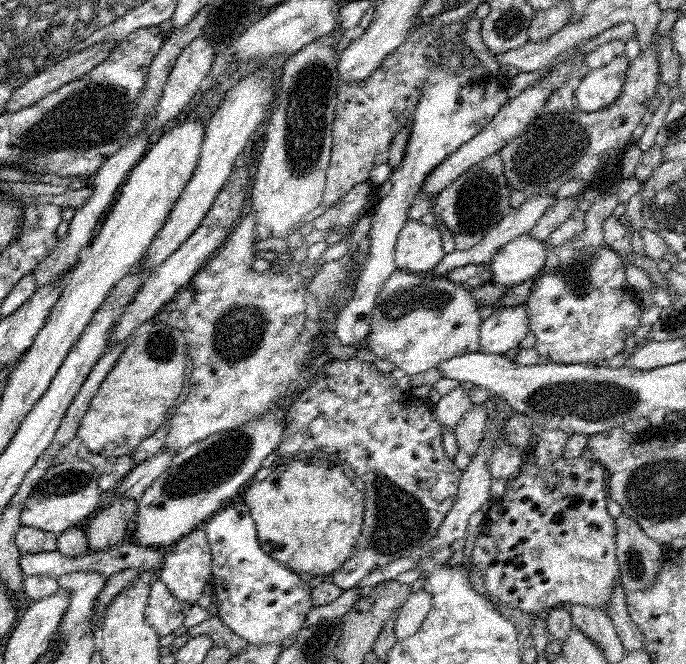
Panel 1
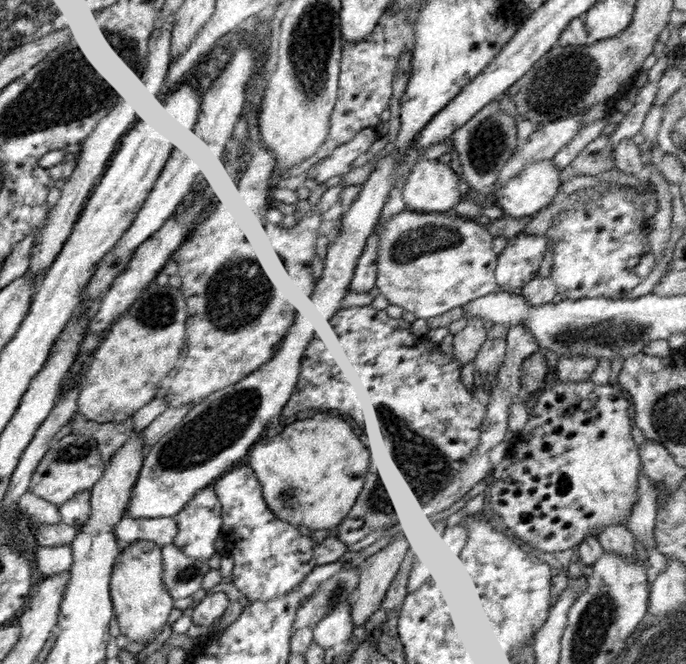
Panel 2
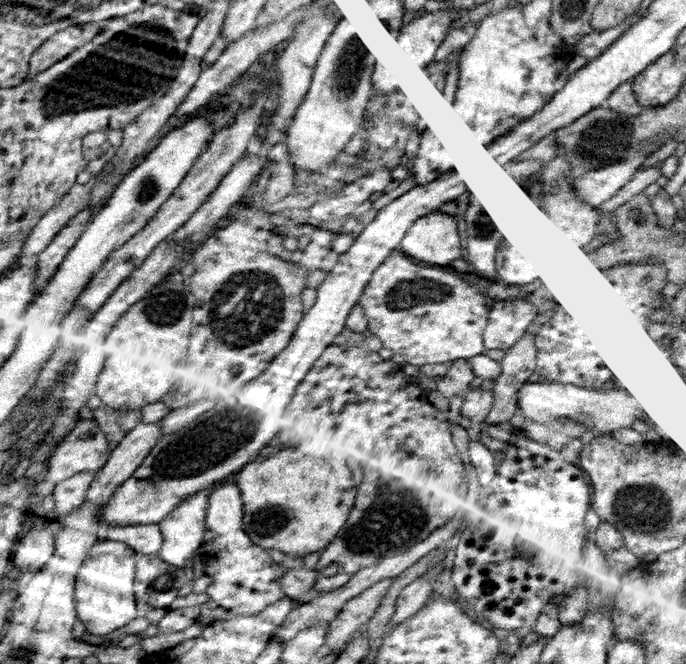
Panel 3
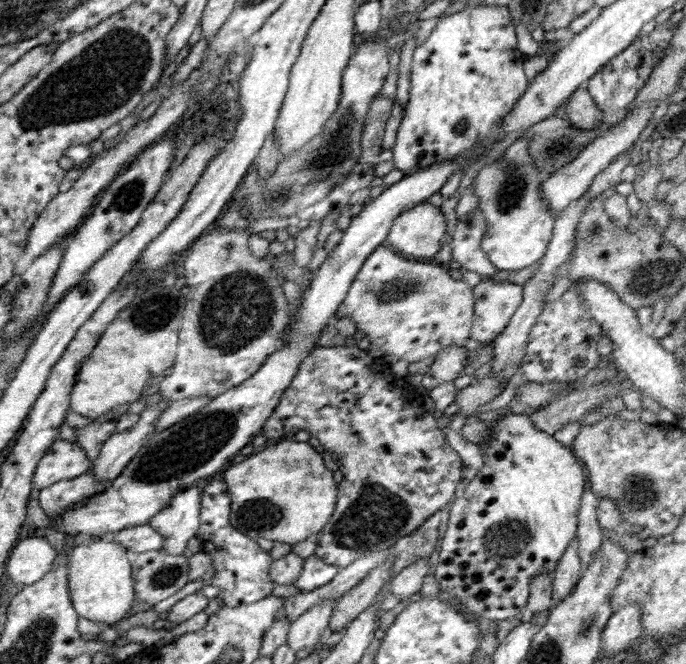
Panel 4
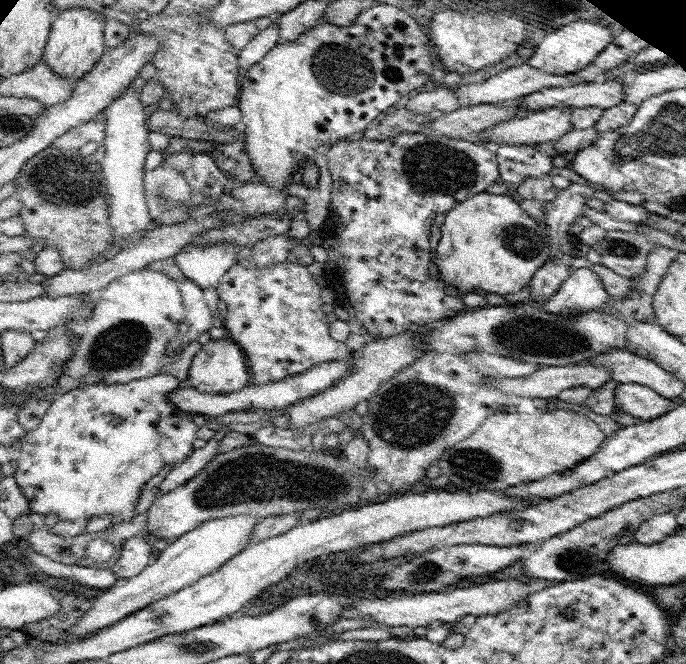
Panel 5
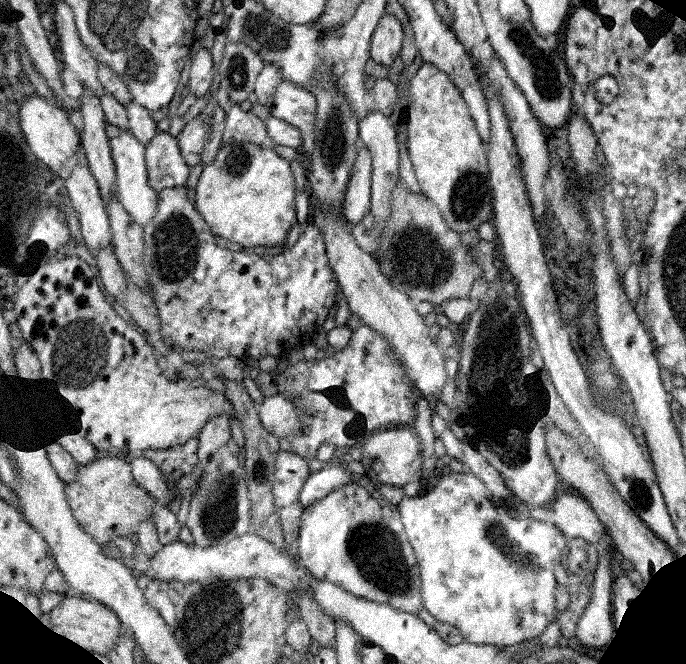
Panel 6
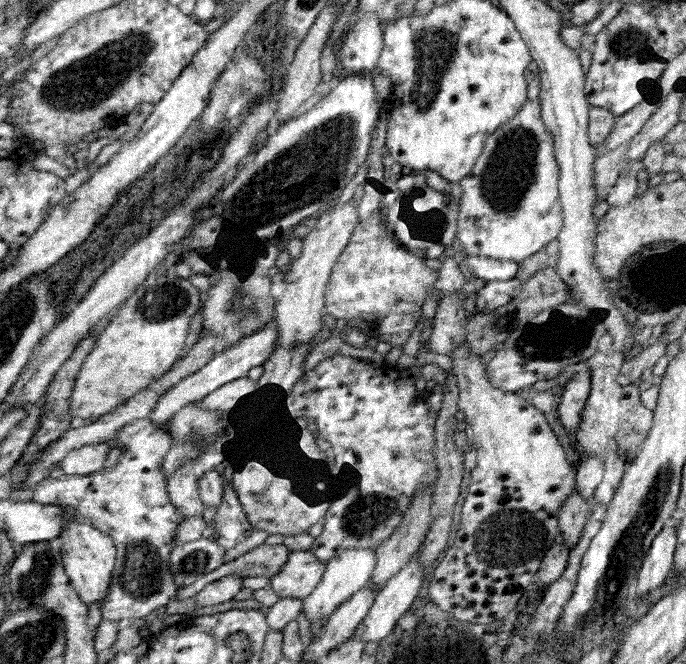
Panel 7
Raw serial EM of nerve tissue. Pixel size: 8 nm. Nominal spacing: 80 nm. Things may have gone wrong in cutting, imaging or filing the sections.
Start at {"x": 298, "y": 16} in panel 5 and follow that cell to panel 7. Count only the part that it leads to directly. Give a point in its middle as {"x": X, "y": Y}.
{"x": 575, "y": 513}

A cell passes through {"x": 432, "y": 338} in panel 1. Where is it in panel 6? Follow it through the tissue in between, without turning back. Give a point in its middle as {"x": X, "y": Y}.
{"x": 357, "y": 390}

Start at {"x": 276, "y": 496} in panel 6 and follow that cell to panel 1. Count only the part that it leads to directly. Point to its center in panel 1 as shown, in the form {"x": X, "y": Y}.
{"x": 504, "y": 331}

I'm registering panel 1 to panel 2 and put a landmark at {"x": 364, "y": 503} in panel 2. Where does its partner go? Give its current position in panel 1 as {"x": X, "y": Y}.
{"x": 357, "y": 548}

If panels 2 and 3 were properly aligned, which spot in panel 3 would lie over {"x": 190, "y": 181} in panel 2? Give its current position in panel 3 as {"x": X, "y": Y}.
{"x": 216, "y": 188}

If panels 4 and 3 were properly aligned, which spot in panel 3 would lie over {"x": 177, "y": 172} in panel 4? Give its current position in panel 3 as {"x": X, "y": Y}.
{"x": 197, "y": 165}

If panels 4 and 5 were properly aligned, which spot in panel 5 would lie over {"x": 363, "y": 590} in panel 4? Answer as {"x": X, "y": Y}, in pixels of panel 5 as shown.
{"x": 487, "y": 117}

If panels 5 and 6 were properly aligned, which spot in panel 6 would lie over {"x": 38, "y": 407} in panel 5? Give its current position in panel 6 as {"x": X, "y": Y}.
{"x": 440, "y": 631}

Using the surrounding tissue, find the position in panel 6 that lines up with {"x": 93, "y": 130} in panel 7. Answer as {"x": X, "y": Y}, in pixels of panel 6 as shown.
{"x": 651, "y": 239}

